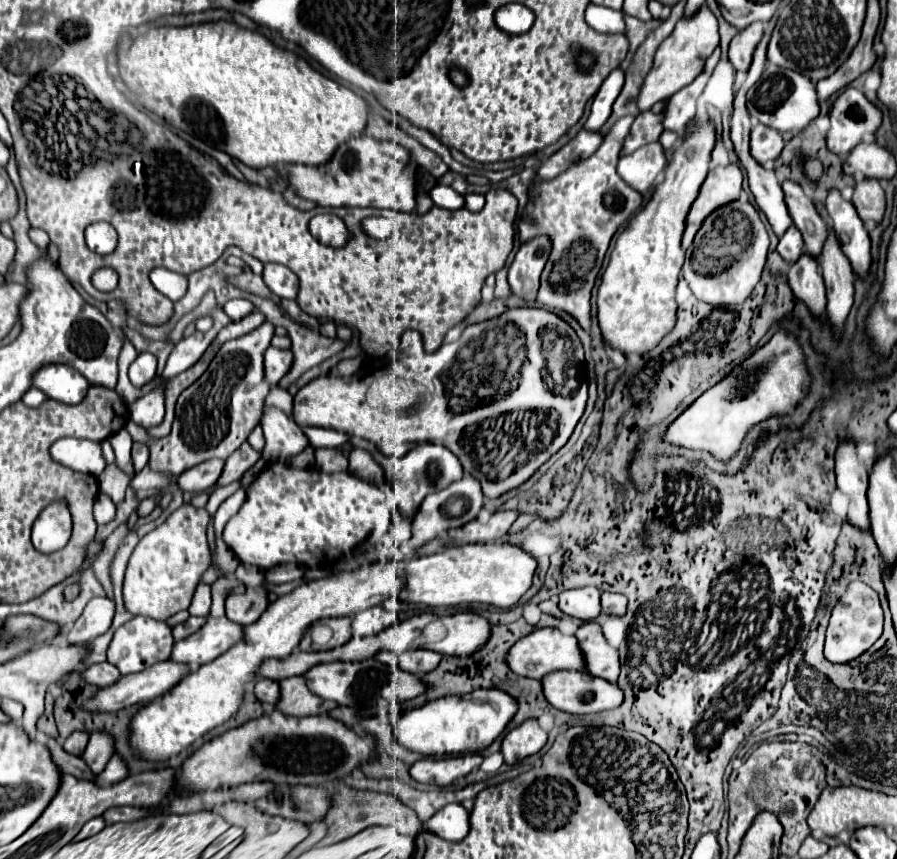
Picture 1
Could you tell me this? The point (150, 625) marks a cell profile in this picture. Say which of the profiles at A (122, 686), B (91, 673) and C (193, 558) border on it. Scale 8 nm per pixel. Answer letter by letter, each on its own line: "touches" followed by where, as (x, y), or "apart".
A: touches (146, 667)
B: touches (115, 667)
C: touches (149, 617)

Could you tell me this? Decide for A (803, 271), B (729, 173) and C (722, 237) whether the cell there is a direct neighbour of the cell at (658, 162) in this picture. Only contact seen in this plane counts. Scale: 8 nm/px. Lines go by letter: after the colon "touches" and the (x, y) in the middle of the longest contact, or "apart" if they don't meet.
A: apart
B: apart
C: apart

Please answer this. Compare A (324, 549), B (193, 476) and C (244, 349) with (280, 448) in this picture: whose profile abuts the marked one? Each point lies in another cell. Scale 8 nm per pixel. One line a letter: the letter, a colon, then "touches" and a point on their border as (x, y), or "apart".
A: touches (276, 461)
B: apart
C: touches (261, 416)

